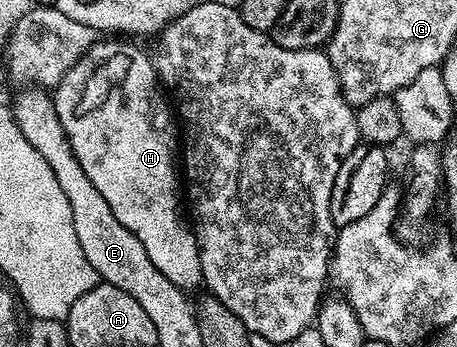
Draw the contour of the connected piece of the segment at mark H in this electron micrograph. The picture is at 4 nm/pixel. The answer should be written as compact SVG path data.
M102 39L68 68L60 84L55 86L52 102L82 171L90 175L90 183L94 183L102 199L110 203L114 219L118 219L118 223L122 223L122 227L146 247L150 263L154 263L170 283L192 291L196 284L199 286L203 282L204 276L196 234L186 220L185 210L184 213L180 210L182 177L178 172L178 121L167 99L169 101L149 54L147 57L138 46L127 45L124 41Z

